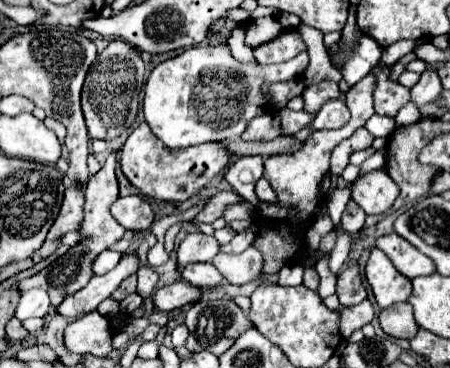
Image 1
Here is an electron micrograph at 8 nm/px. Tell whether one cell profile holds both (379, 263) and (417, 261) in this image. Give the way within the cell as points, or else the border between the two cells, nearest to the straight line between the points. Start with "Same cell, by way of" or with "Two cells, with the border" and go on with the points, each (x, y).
Two cells, with the border (375, 247), (382, 250), (389, 257), (393, 266), (403, 276), (411, 279)

